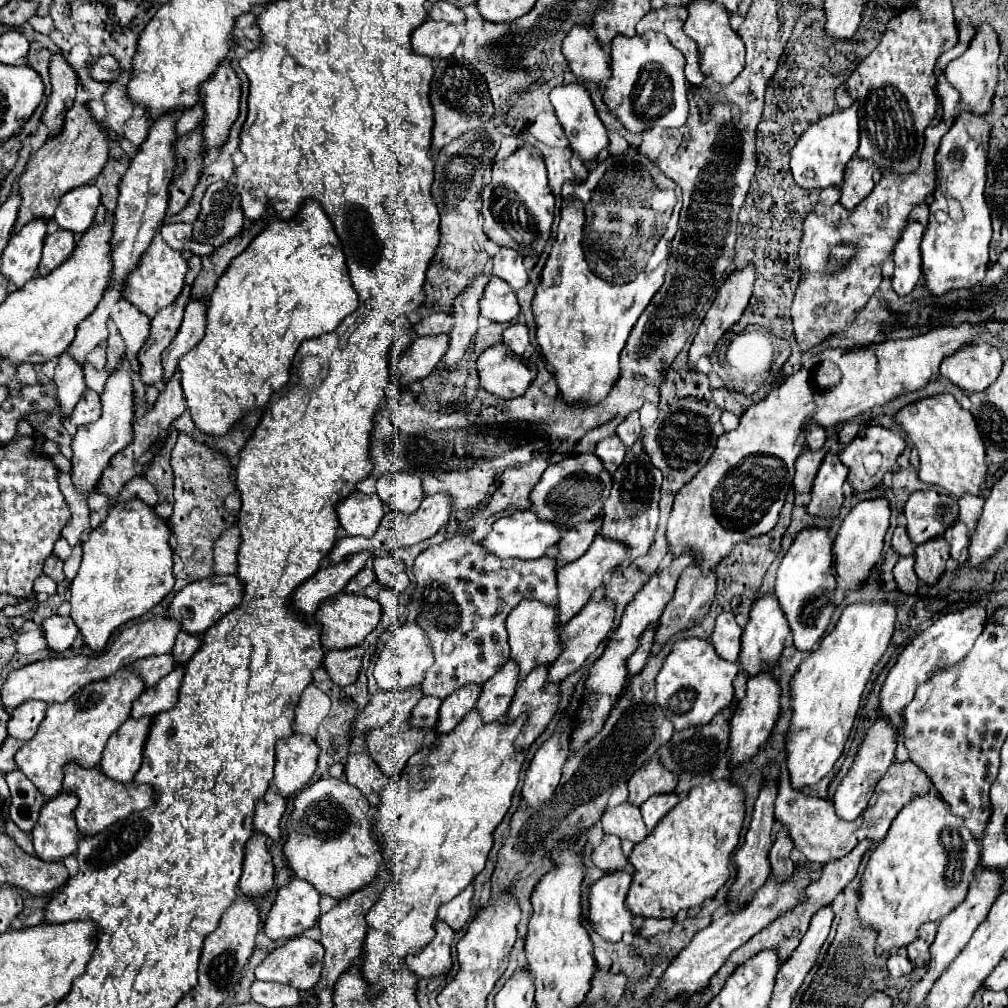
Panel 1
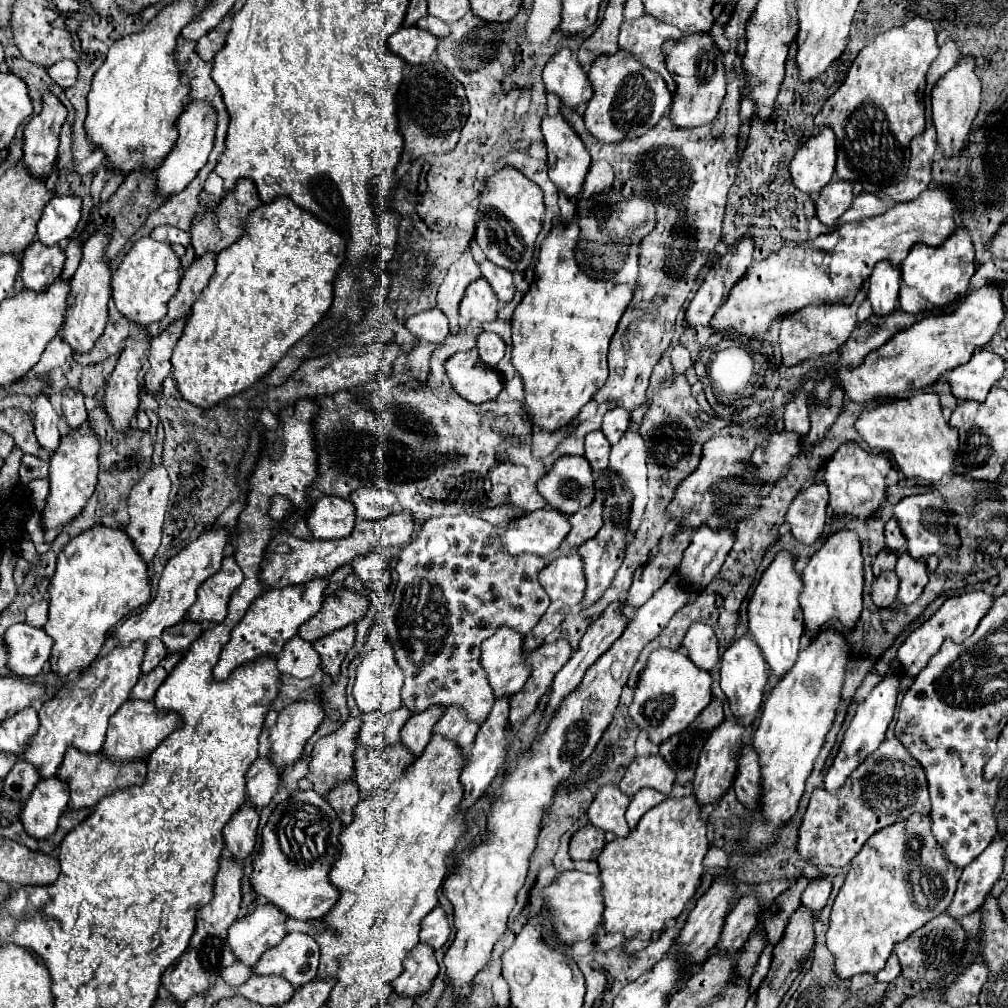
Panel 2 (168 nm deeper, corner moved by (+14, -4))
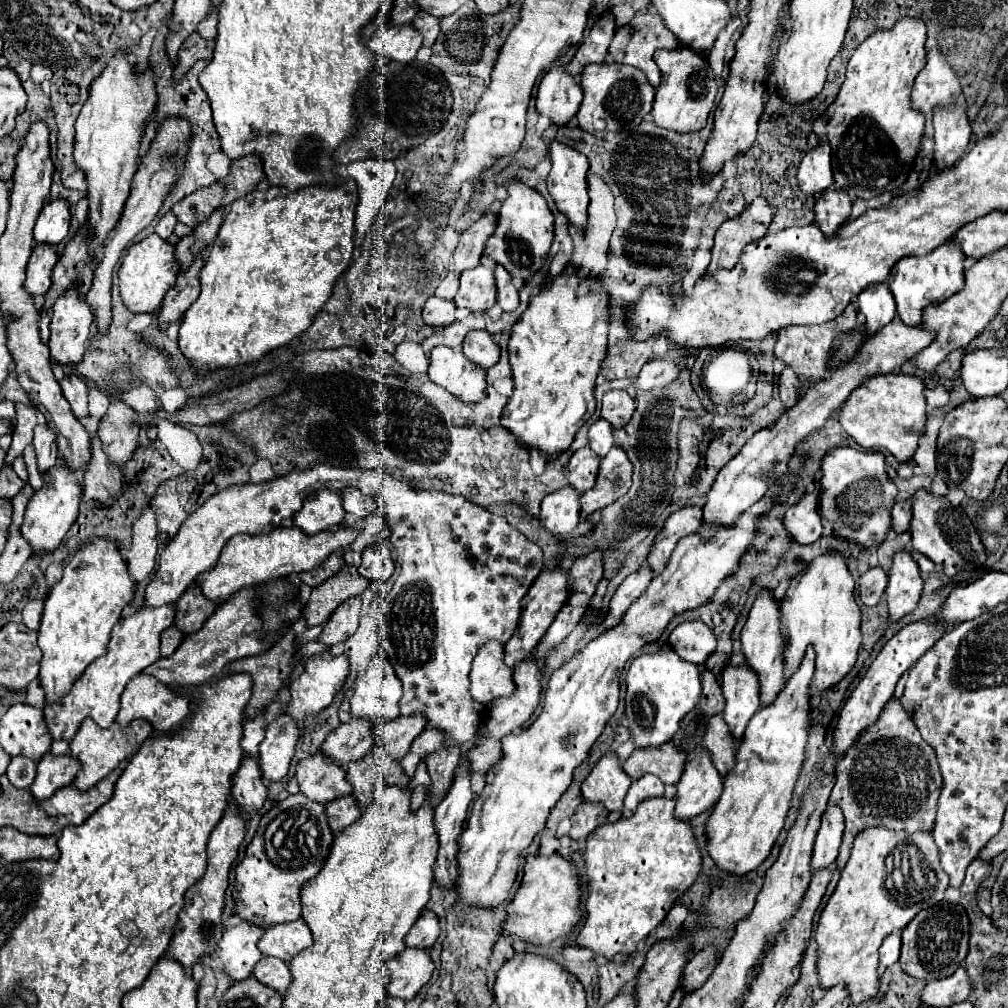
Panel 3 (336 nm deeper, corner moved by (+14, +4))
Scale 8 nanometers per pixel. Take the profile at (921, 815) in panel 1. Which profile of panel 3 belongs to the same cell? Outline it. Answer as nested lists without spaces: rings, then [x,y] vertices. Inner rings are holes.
[[[869,827],[857,835],[853,841],[851,857],[841,871],[841,879],[837,883],[835,893],[831,895],[829,903],[825,905],[819,925],[817,925],[817,945],[819,945],[819,963],[817,971],[821,977],[823,987],[833,987],[839,981],[847,983],[847,989],[851,993],[853,1003],[861,1003],[869,997],[877,995],[879,979],[877,979],[877,967],[879,967],[879,947],[887,935],[893,931],[905,929],[905,925],[925,907],[935,905],[943,899],[943,889],[947,889],[949,877],[945,871],[941,871],[939,863],[939,851],[933,841],[931,831],[917,831],[913,835],[907,835],[905,831],[891,831],[885,827]],[[905,841],[911,841],[919,845],[921,853],[925,855],[929,867],[937,873],[939,883],[935,885],[935,893],[921,903],[921,907],[899,907],[891,891],[885,887],[885,857],[893,851],[895,845],[901,845]]]

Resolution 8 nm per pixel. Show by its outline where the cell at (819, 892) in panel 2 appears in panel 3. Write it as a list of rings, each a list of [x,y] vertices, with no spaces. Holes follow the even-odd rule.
[[[829,807],[825,811],[825,817],[821,819],[821,827],[817,831],[815,849],[813,849],[813,861],[811,861],[811,873],[833,867],[837,859],[837,851],[841,845],[843,835],[843,815],[839,807]]]

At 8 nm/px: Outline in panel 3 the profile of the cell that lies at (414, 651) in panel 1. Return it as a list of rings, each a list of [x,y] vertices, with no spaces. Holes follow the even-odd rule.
[[[375,655],[361,681],[355,683],[351,697],[351,715],[365,719],[391,721],[399,717],[401,681],[397,679],[391,663]]]

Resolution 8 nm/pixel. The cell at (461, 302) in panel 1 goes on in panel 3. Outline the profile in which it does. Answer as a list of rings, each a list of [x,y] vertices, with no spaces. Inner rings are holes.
[[[487,213],[459,237],[459,245],[453,253],[457,271],[473,269],[479,265],[479,259],[485,249],[485,241],[493,233],[493,229],[495,229],[495,213]]]

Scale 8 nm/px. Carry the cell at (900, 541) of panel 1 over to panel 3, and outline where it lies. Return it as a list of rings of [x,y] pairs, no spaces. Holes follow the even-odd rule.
[[[903,501],[903,503],[895,503],[891,509],[891,525],[895,533],[903,533],[909,529],[911,523],[911,503]]]

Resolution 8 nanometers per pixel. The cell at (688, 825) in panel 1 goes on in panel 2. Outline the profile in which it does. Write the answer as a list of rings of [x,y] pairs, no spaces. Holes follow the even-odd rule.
[[[667,797],[663,803],[655,805],[649,813],[641,817],[637,827],[627,837],[615,837],[605,843],[601,855],[597,857],[601,869],[601,885],[603,885],[603,929],[605,933],[621,933],[625,939],[641,939],[649,941],[653,931],[661,931],[667,919],[679,917],[685,909],[685,903],[695,895],[701,885],[703,857],[709,849],[707,839],[707,823],[699,817],[699,805],[695,797]]]

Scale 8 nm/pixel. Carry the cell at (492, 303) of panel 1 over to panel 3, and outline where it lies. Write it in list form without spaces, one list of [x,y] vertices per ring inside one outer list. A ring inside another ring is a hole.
[[[483,265],[461,273],[461,285],[455,295],[457,307],[469,311],[487,311],[495,303],[495,279],[493,271]]]

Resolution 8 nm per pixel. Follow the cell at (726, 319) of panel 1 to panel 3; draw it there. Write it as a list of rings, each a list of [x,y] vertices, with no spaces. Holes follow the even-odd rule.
[[[757,197],[739,217],[731,219],[727,227],[723,223],[715,235],[715,245],[711,249],[713,259],[707,273],[713,273],[715,269],[733,269],[745,245],[767,233],[771,219],[773,207],[769,207],[765,199]]]

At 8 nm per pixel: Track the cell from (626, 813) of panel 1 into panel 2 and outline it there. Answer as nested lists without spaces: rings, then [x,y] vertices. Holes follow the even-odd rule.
[[[609,783],[597,791],[587,815],[595,827],[603,831],[613,831],[617,837],[627,837],[629,835],[629,827],[625,821],[627,805],[629,797],[623,795],[617,785]]]

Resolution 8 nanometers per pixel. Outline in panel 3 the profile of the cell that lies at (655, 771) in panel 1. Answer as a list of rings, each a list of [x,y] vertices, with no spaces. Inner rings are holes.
[[[663,743],[661,747],[635,749],[633,755],[623,763],[623,771],[633,781],[647,773],[653,773],[665,785],[675,785],[683,775],[683,767],[685,755],[673,743]]]

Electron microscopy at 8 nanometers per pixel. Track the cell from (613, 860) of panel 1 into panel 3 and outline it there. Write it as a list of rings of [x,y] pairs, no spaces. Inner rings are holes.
[[[581,803],[581,805],[577,807],[577,811],[573,813],[571,821],[573,821],[573,827],[571,827],[569,837],[575,839],[575,841],[579,841],[579,843],[585,843],[587,837],[589,837],[597,827],[601,827],[601,825],[607,821],[607,813],[603,811],[601,805]]]

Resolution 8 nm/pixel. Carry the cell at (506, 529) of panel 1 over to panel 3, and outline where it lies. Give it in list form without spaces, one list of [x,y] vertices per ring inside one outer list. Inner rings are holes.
[[[565,487],[541,501],[539,525],[551,535],[569,535],[579,523],[579,491]]]

